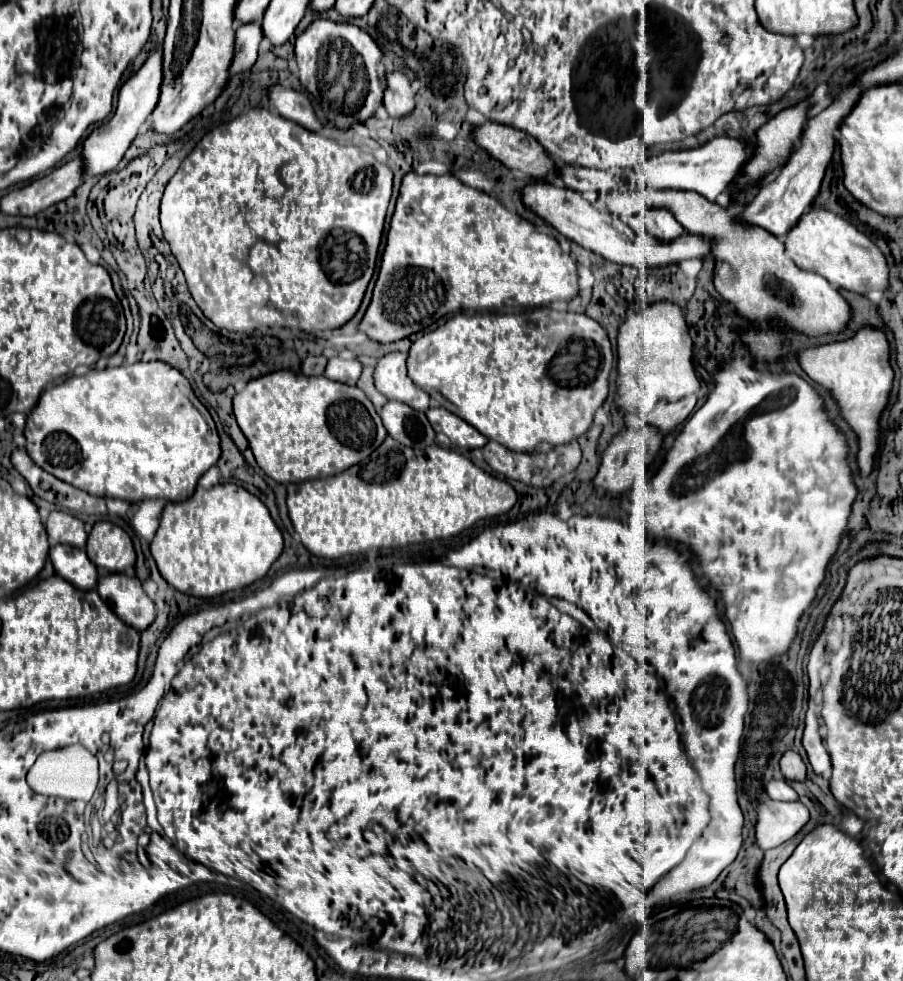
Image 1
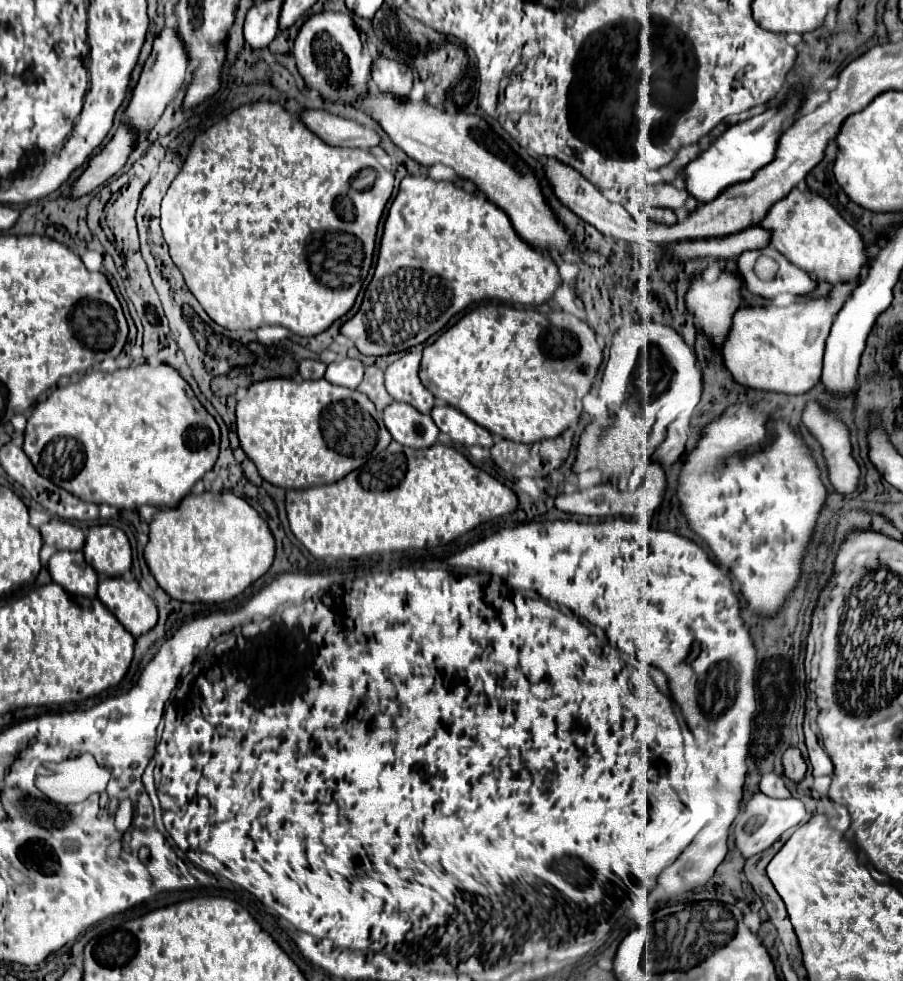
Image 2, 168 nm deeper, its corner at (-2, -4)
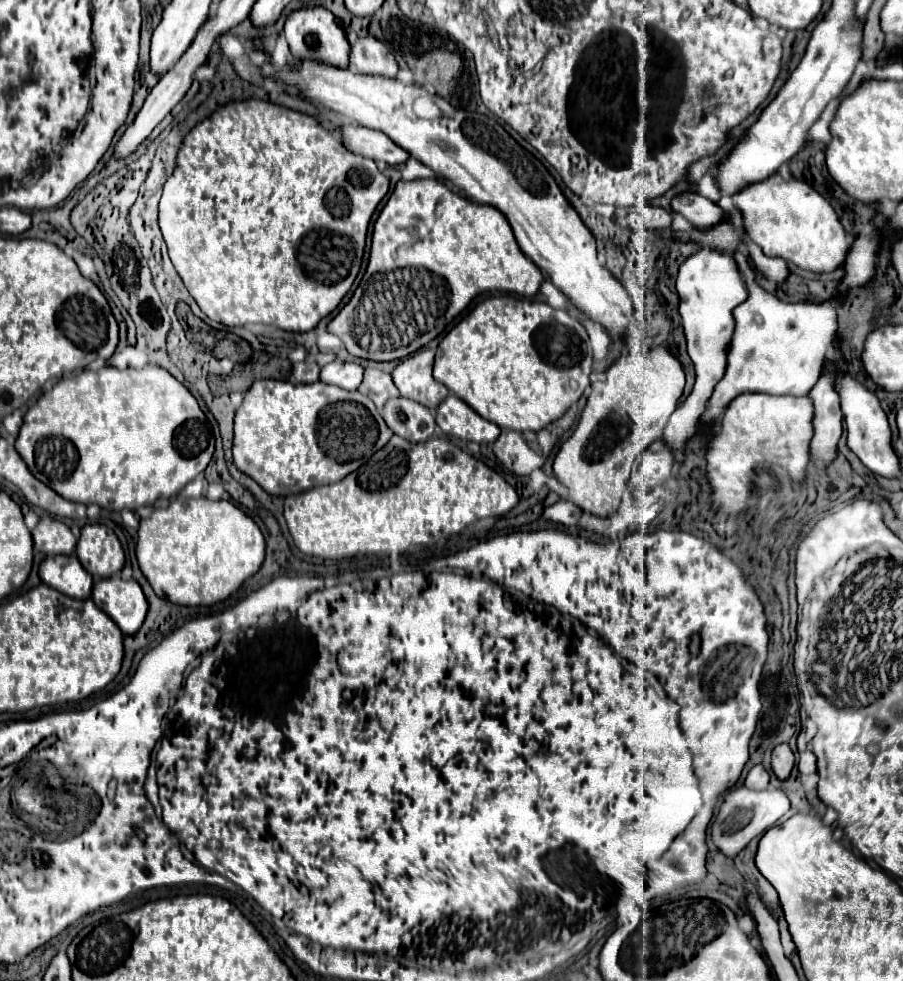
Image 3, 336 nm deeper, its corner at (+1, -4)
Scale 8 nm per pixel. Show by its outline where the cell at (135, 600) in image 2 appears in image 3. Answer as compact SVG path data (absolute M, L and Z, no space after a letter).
M121 576L95 582L91 600L123 634L135 634L147 614L147 600L141 586L135 580L123 580Z

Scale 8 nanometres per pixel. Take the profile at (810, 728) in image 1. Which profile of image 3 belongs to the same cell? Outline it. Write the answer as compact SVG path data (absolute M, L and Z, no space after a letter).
M799 736L797 738L797 748L799 748L799 760L797 760L797 770L799 770L799 774L813 774L813 772L817 772L817 758L815 758L815 754L807 748L807 742L805 742L805 738L803 736Z

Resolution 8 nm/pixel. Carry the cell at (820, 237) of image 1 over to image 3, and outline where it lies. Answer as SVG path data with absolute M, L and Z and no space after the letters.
M771 174L767 180L747 184L733 194L733 206L741 214L747 236L765 250L767 256L791 260L803 270L831 272L847 256L845 230L831 204L807 182L793 176Z

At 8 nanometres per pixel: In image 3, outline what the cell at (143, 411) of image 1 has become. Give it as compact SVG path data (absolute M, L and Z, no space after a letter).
M105 366L97 372L93 370L83 370L81 374L77 376L71 376L71 378L63 378L59 380L51 390L47 390L23 416L23 424L21 424L21 430L19 430L19 436L17 436L17 442L15 442L15 448L17 452L21 454L21 458L25 460L27 468L31 470L31 474L41 480L45 486L49 486L51 490L55 490L59 496L71 500L71 502L79 502L79 504L97 504L101 508L107 508L107 510L123 510L123 508L129 508L129 510L137 510L139 506L147 506L147 504L153 504L155 500L159 498L171 498L175 494L179 494L179 490L191 482L197 474L201 474L207 464L211 462L213 458L213 448L215 448L215 438L213 434L209 432L209 422L203 414L203 410L199 408L197 400L191 396L191 392L181 384L177 382L171 374L167 374L167 370L159 370L159 366L145 366L141 370L133 370L133 368L127 368L127 370L117 370L113 366Z

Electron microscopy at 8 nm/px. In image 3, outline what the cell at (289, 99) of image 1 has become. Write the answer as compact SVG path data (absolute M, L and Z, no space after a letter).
M343 126L339 136L343 138L345 146L361 156L367 156L371 160L381 160L387 162L389 166L397 166L407 162L411 156L407 150L403 150L401 146L397 146L387 134L377 132L377 130L369 130L365 126Z

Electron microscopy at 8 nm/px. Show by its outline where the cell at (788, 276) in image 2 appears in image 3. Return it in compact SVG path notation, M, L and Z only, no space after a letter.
M749 244L749 258L755 262L757 270L763 272L773 282L783 282L789 276L789 270L787 270L787 264L783 258L769 258L755 244Z

